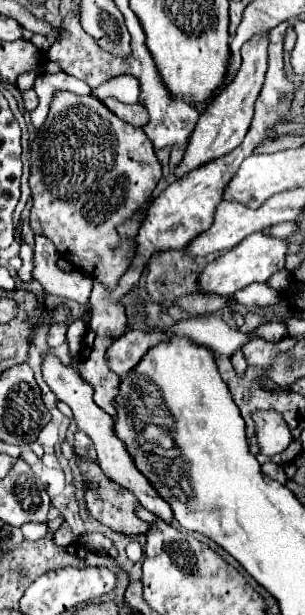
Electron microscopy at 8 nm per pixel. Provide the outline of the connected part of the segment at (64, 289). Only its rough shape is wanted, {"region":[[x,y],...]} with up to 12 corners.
{"region":[[36,235],[34,279],[90,315],[92,277],[59,269],[59,253]]}

